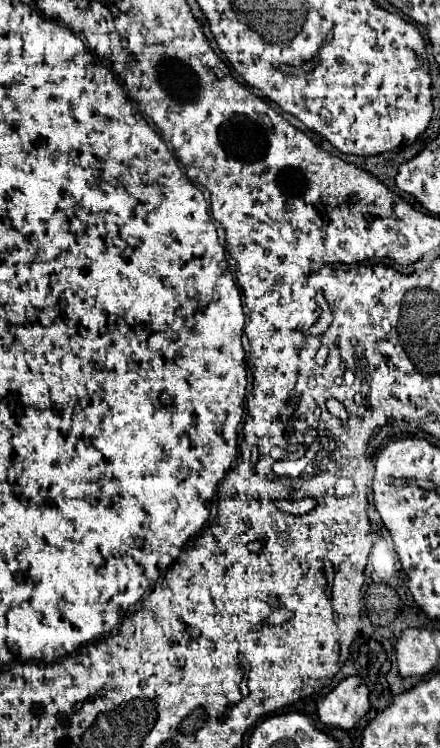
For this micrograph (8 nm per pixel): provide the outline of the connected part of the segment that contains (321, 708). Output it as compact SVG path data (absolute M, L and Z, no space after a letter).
M345 678L317 704L321 724L341 730L351 730L369 710L369 690L361 678Z

